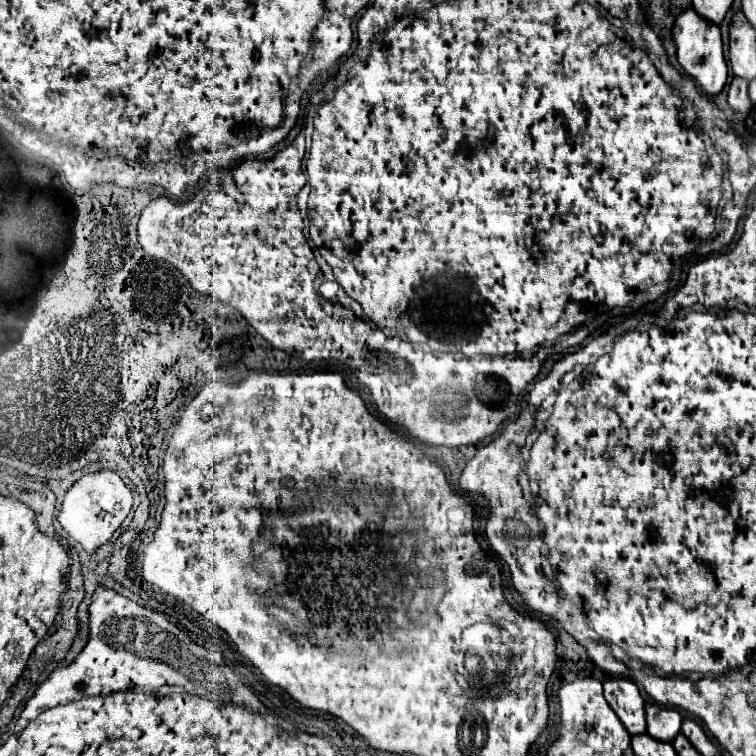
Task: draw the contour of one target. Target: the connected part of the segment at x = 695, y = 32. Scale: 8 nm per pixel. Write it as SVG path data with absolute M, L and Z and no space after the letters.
M689 7L675 19L673 39L677 45L677 57L679 57L681 67L699 83L699 87L707 95L719 93L727 81L727 65L725 65L725 57L723 57L723 43L721 43L719 27L715 23L703 19L693 7Z

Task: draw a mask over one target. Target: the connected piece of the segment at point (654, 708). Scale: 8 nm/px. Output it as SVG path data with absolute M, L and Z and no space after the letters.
M647 703L645 713L647 713L647 733L653 739L671 743L681 729L681 721L683 721L681 713L675 709L659 707L657 703Z

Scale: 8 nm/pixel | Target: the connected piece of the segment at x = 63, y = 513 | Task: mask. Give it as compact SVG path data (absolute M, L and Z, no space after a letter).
M95 471L95 473L85 473L79 481L75 481L63 499L61 511L57 515L59 525L77 541L81 547L89 553L93 553L99 545L107 543L115 529L123 523L131 509L131 491L123 483L123 479L115 471Z

